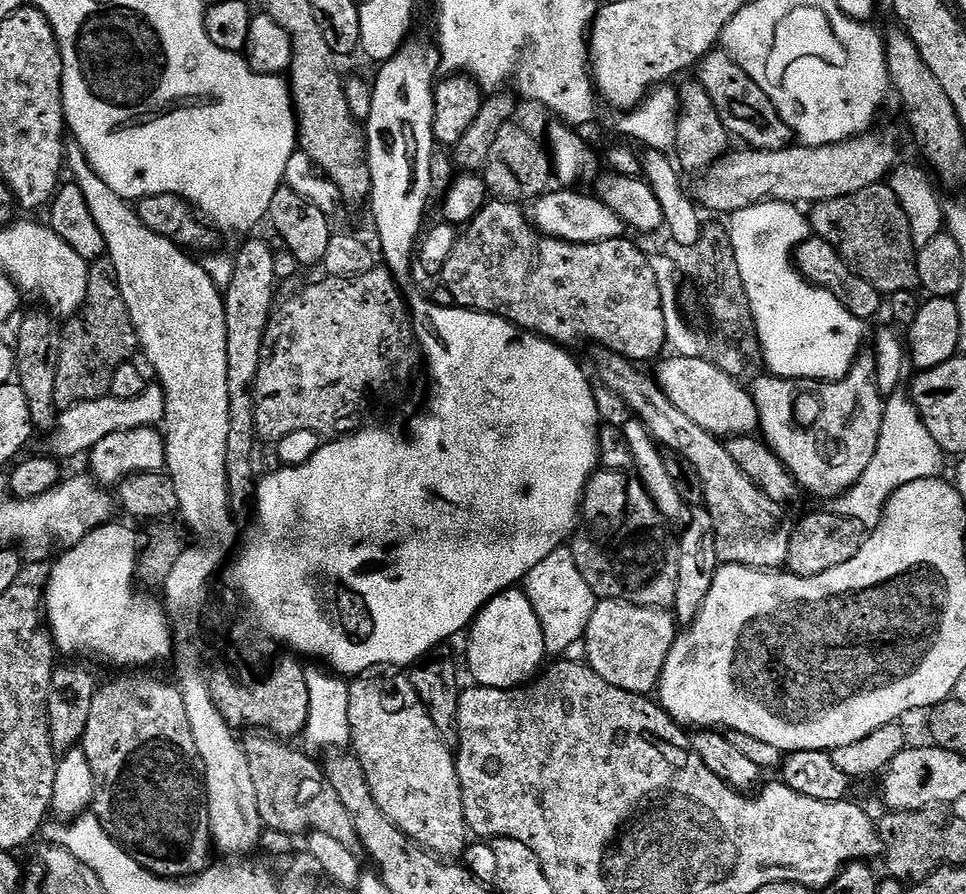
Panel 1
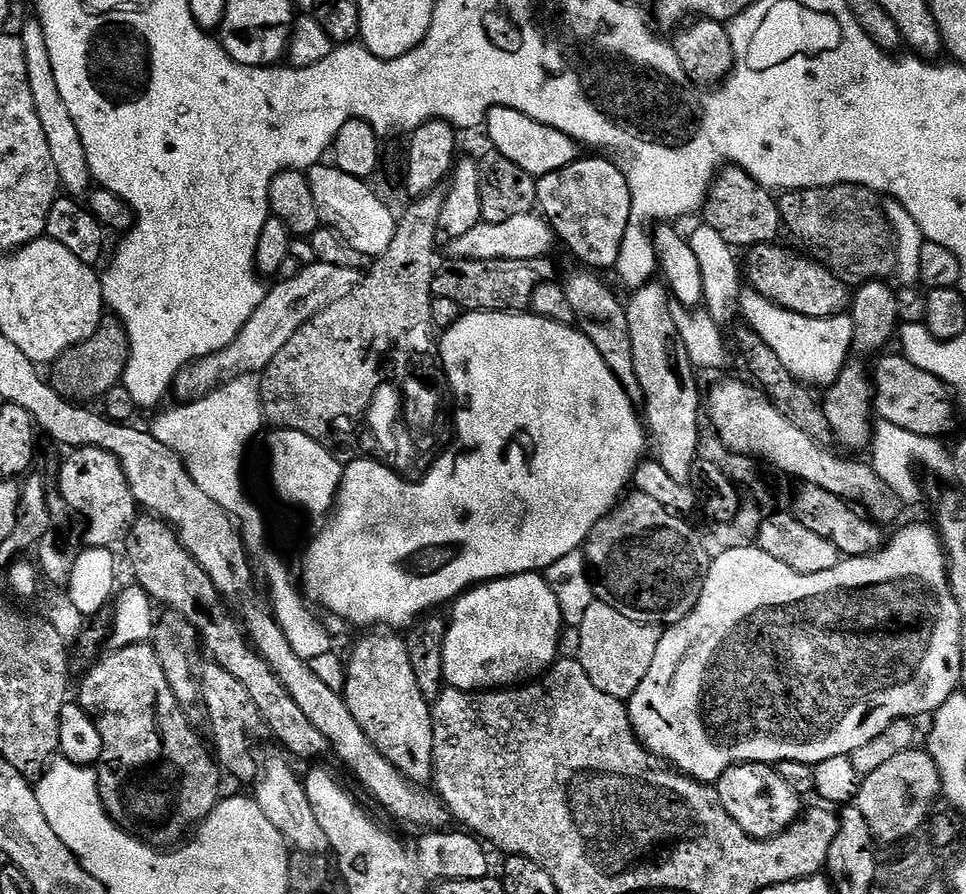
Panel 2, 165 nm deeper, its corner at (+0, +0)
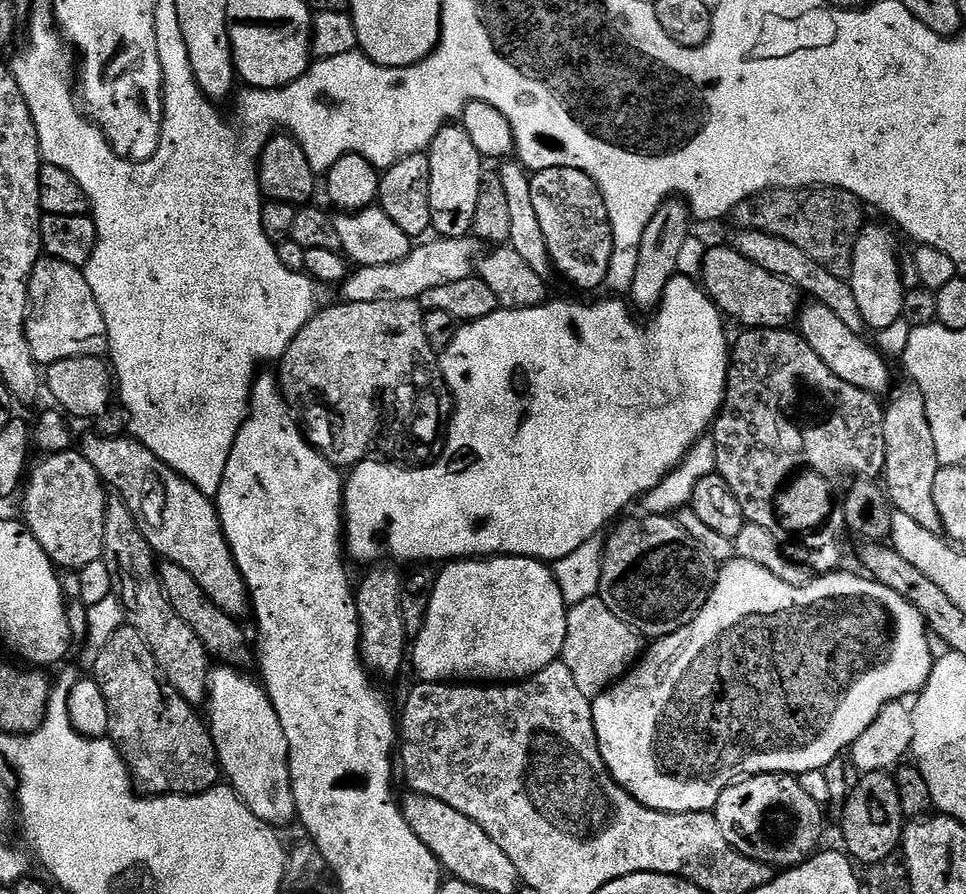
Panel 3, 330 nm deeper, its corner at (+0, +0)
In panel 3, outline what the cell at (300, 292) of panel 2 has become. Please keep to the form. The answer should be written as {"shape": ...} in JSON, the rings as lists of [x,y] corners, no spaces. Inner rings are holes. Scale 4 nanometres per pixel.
{"shape":[[[470,236],[458,239],[439,237],[432,240],[422,245],[419,243],[413,247],[410,255],[396,263],[387,263],[386,266],[357,267],[343,281],[343,299],[350,304],[418,300],[427,290],[434,290],[439,286],[450,286],[451,283],[464,281],[474,274],[481,255],[480,248],[482,249],[478,240]]]}

